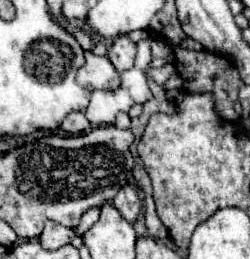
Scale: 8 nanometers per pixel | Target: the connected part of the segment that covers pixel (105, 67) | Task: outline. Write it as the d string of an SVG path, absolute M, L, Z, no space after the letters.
M84 52L86 64L78 70L76 82L88 90L118 90L120 74L112 66L106 56L94 56L92 52Z

